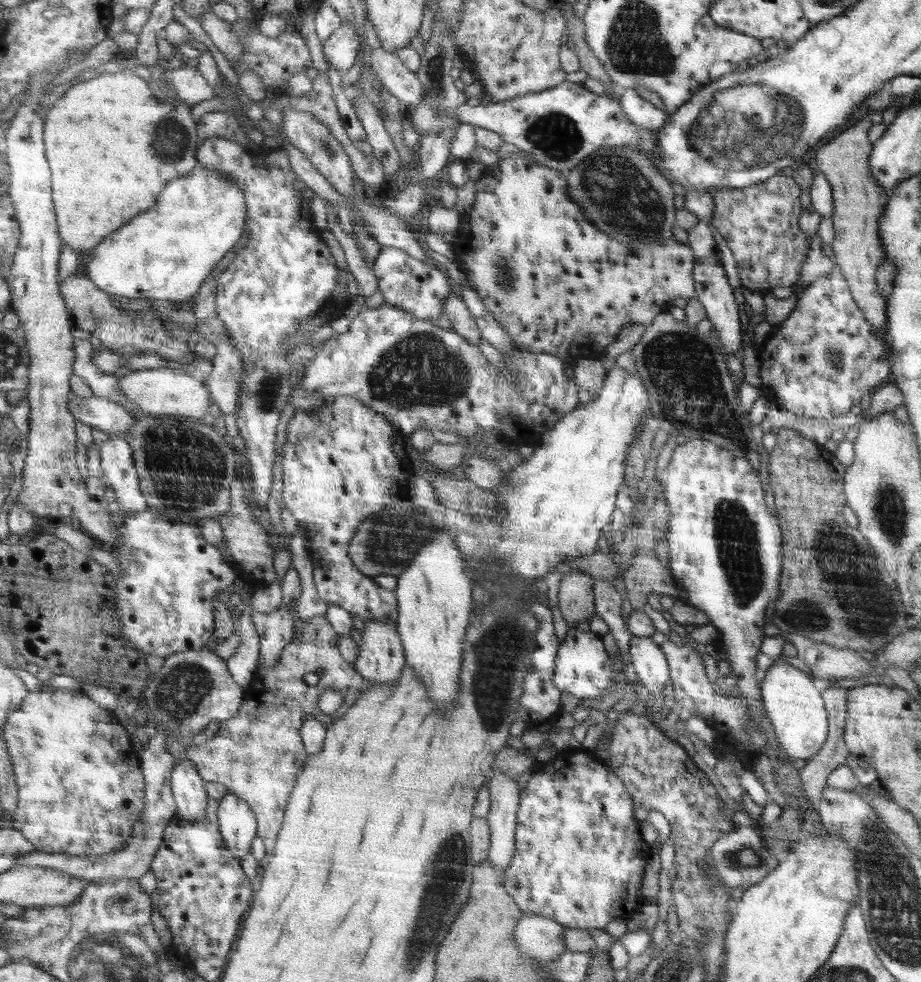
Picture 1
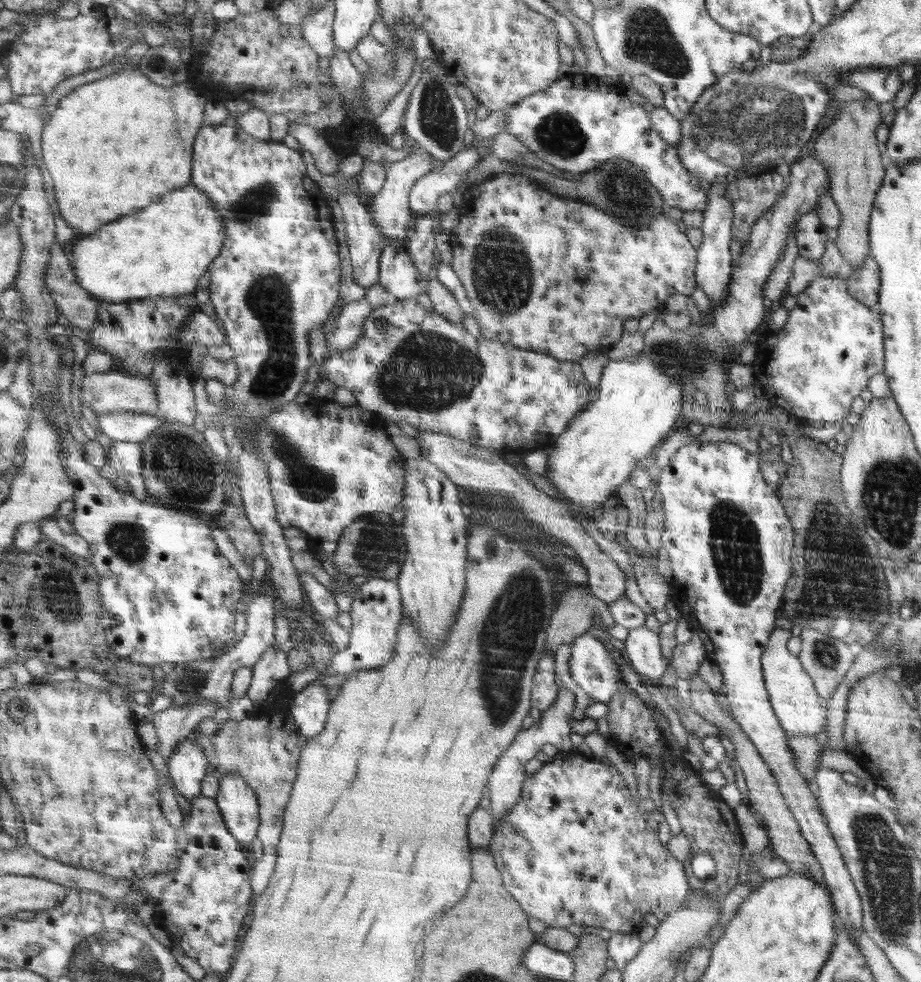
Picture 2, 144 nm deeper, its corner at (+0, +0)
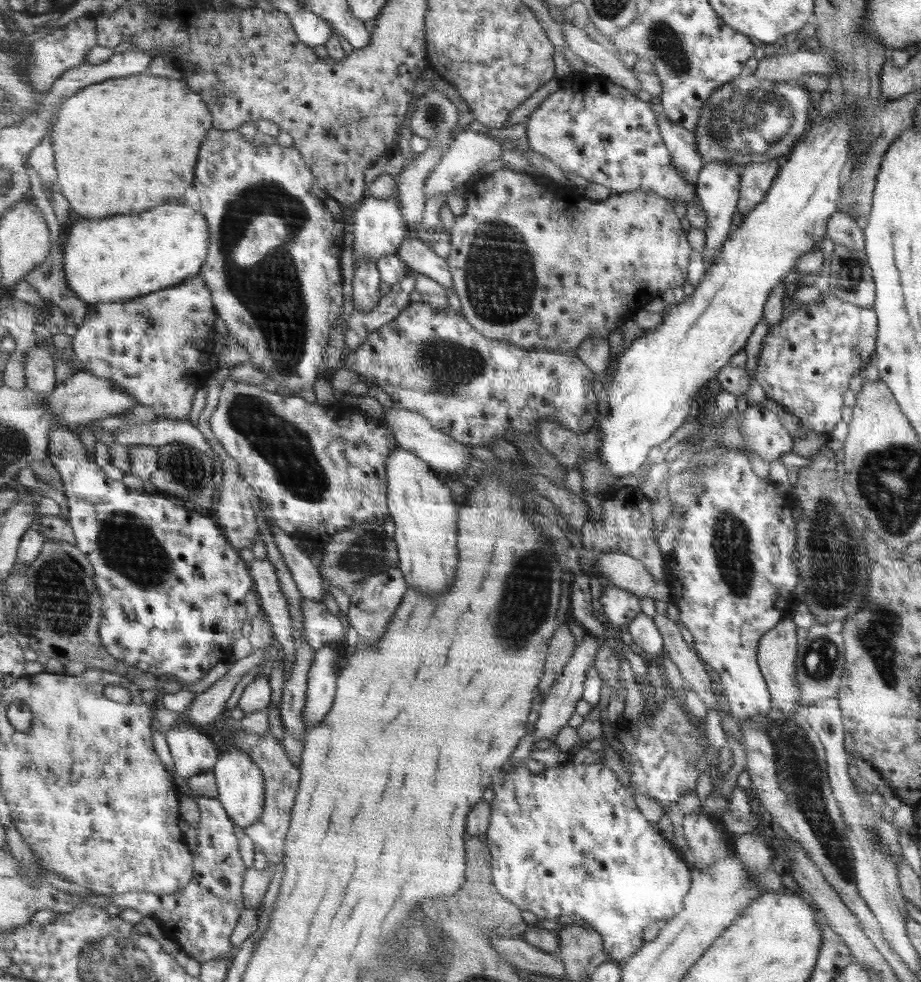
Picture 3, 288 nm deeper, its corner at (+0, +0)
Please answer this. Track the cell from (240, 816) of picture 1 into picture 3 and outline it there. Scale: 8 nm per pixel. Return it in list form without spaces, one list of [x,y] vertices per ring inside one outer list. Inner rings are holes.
[[[229,750],[227,754],[219,758],[219,764],[213,768],[213,774],[215,774],[217,790],[219,790],[217,800],[221,800],[223,810],[237,824],[239,832],[245,834],[251,826],[257,826],[267,806],[267,784],[265,784],[263,770],[259,770],[253,758],[243,750]]]

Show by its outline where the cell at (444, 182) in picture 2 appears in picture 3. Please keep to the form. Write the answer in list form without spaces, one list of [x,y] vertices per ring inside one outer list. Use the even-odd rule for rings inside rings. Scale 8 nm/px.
[[[461,130],[455,146],[451,146],[449,154],[443,156],[439,166],[431,172],[431,176],[425,182],[425,196],[427,196],[427,200],[431,200],[433,196],[443,196],[445,192],[453,192],[459,186],[463,186],[483,166],[487,166],[489,162],[501,158],[507,146],[509,146],[507,140],[493,140],[489,134],[479,134],[479,132],[473,132],[473,130]]]

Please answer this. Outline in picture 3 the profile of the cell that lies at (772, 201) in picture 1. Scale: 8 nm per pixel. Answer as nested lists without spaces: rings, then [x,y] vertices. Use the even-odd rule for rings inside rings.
[[[773,160],[745,166],[739,172],[741,192],[739,192],[739,202],[737,202],[737,214],[741,218],[745,218],[755,206],[759,206],[767,198],[777,176],[779,176],[779,166]]]

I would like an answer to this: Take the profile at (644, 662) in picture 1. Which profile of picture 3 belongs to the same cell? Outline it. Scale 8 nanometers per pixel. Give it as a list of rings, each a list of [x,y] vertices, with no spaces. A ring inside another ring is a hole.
[[[639,614],[629,626],[627,626],[627,634],[631,636],[633,644],[637,648],[641,648],[641,652],[645,652],[645,662],[649,658],[655,658],[661,650],[663,650],[663,638],[657,632],[657,626],[651,618]]]

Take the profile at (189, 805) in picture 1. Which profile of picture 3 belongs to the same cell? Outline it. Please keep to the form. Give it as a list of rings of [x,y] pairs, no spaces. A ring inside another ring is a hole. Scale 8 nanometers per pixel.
[[[177,726],[167,734],[169,750],[175,762],[175,774],[185,786],[189,780],[213,772],[219,764],[219,750],[213,738],[207,738],[197,726]]]

